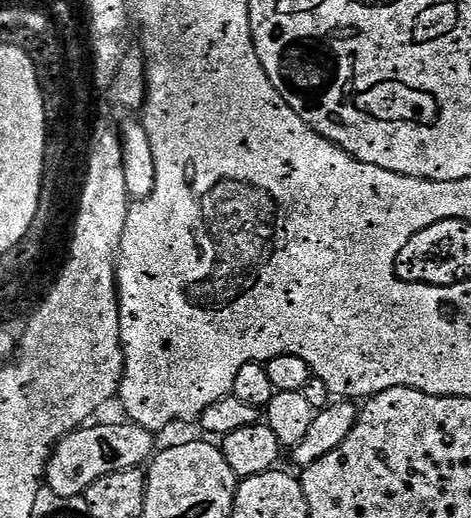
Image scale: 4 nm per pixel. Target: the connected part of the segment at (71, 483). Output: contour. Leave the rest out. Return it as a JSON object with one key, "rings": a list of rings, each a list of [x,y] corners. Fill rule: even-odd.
{"rings":[[[122,423],[99,424],[96,428],[84,426],[63,437],[47,461],[46,487],[48,484],[59,496],[79,498],[99,479],[111,476],[115,472],[129,471],[130,468],[146,465],[156,451],[156,437],[140,424]]]}

